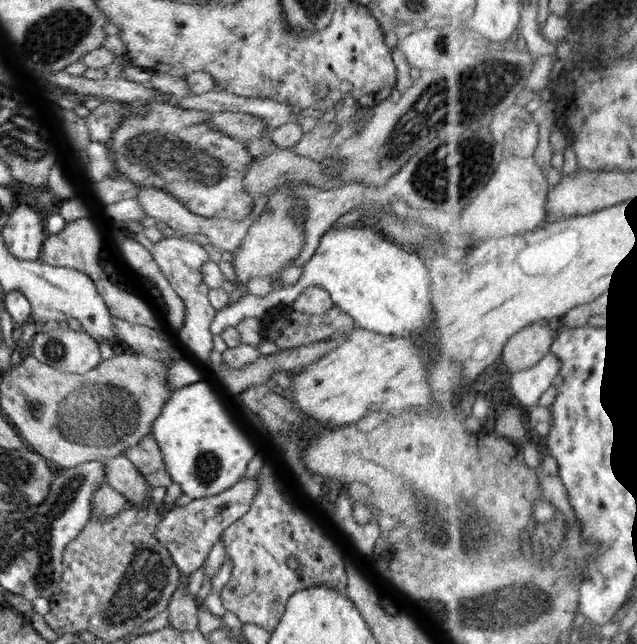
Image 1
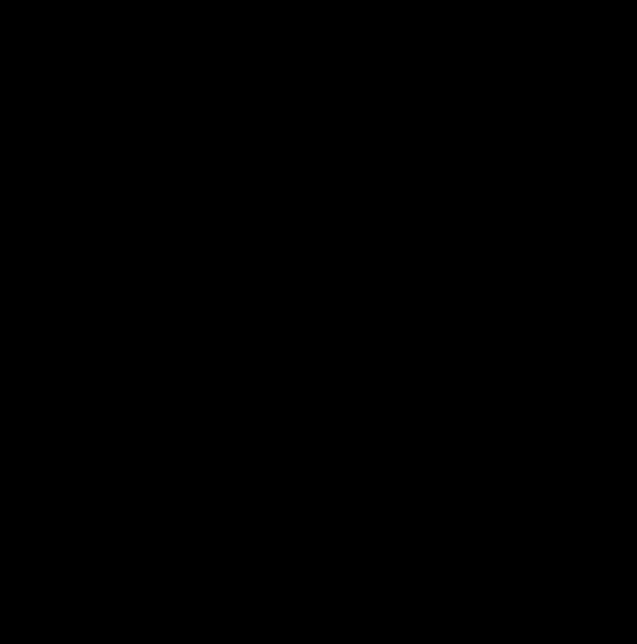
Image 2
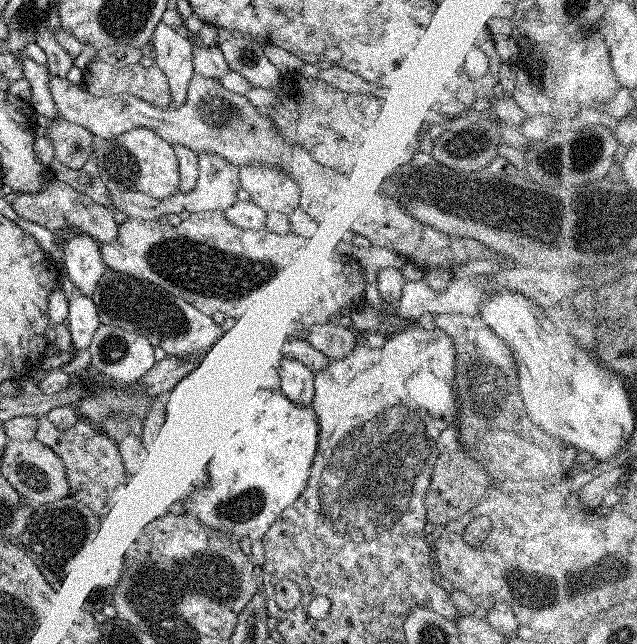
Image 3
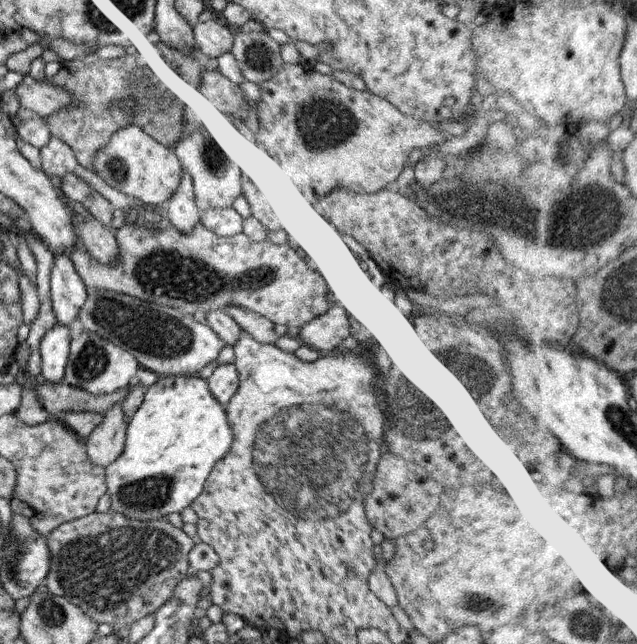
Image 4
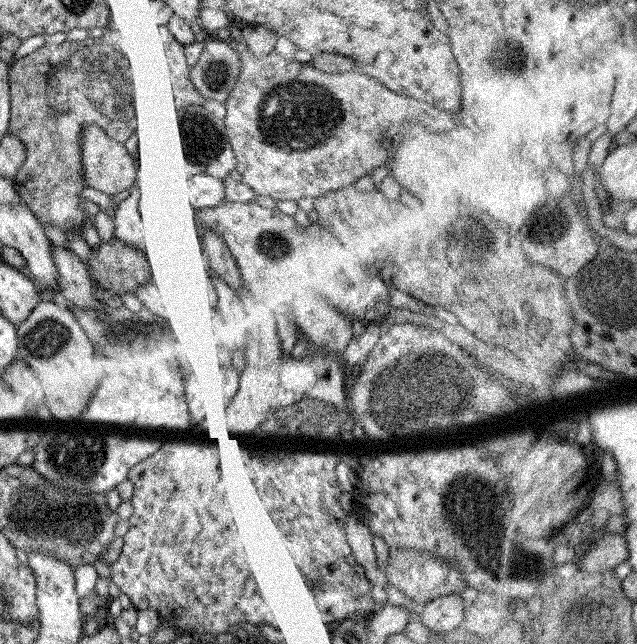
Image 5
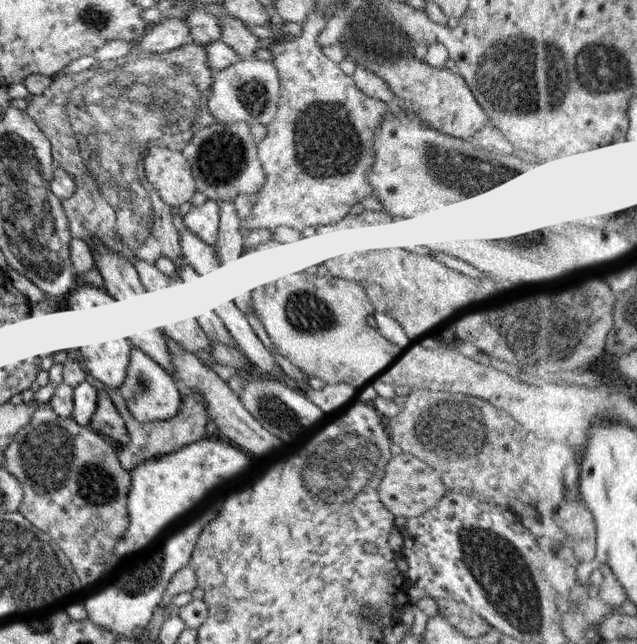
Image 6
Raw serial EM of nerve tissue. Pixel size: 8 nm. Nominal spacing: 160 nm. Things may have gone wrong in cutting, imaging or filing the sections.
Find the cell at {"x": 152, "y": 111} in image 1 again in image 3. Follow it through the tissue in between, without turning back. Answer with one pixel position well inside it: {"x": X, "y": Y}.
{"x": 211, "y": 118}

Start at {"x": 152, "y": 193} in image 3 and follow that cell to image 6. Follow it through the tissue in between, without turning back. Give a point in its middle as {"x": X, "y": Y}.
{"x": 168, "y": 174}

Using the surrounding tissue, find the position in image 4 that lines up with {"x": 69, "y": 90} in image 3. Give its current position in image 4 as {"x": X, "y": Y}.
{"x": 54, "y": 79}

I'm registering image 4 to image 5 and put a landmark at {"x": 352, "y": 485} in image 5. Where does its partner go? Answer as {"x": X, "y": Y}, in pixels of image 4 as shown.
{"x": 377, "y": 541}

